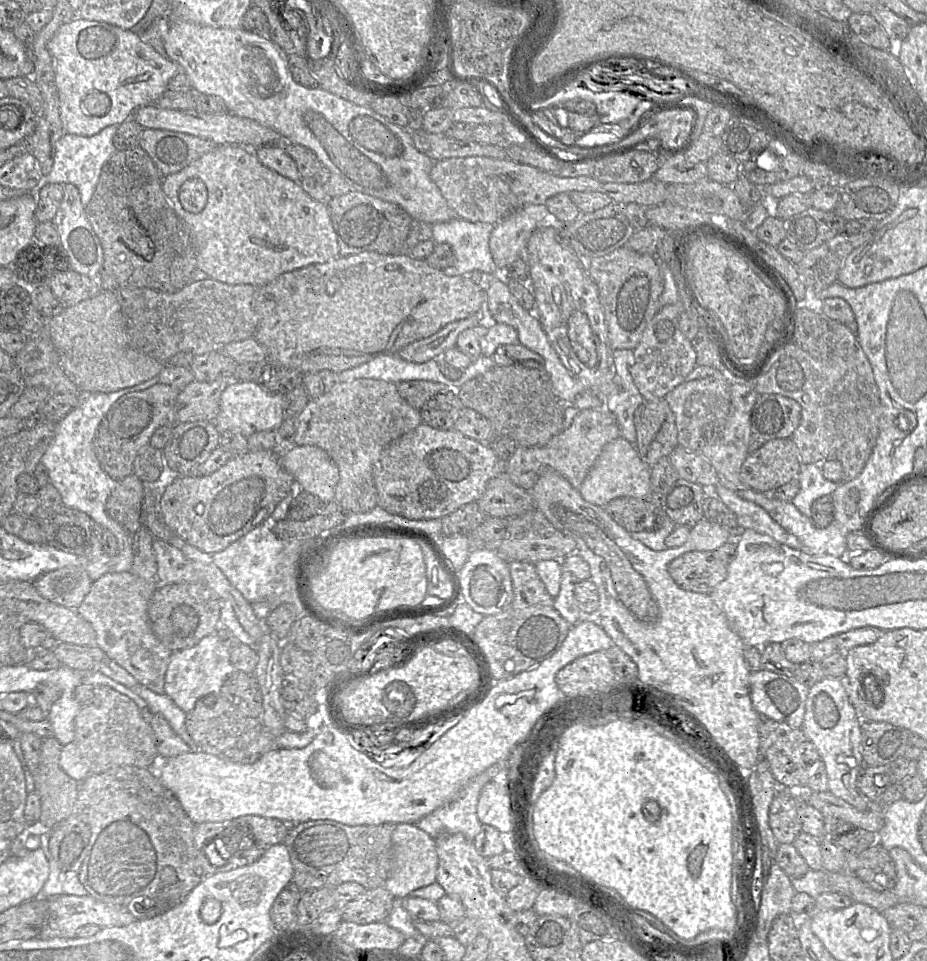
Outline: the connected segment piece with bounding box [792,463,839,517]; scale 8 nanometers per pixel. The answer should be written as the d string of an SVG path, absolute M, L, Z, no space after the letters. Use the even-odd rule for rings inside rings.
M801 463L797 479L800 489L792 503L806 516L812 516L812 503L819 497L833 493L839 482L827 480L820 464Z

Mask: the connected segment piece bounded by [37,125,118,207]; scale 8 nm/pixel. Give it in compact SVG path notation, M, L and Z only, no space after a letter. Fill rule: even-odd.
M111 125L93 136L63 134L56 143L52 170L47 176L41 178L37 185L37 191L47 183L73 184L78 189L85 207L93 196L104 163L118 151L113 145L113 137L117 129L118 125Z

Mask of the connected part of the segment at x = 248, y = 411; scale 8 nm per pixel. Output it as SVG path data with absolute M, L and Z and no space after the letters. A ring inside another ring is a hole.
M233 379L221 393L220 412L214 425L219 433L233 430L245 437L259 431L276 431L284 420L283 396L268 392L259 382Z

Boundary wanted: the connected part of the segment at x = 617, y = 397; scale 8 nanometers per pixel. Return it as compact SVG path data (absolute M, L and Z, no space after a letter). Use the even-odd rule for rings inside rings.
M616 349L612 351L612 355L615 375L604 406L615 416L621 436L635 445L634 412L645 399L636 387L630 373L630 367L634 364L633 350Z

